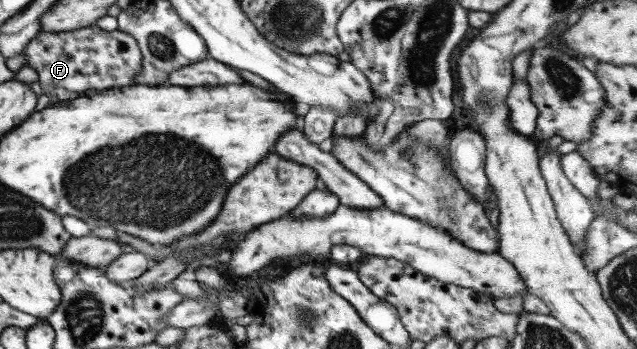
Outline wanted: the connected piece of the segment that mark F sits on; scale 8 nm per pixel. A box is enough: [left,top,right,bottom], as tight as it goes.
[22,25,142,105]

